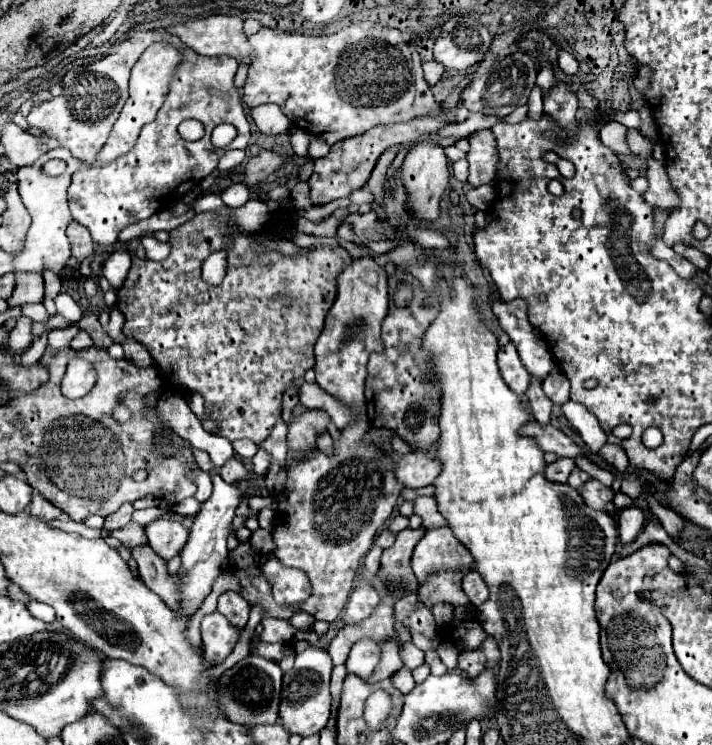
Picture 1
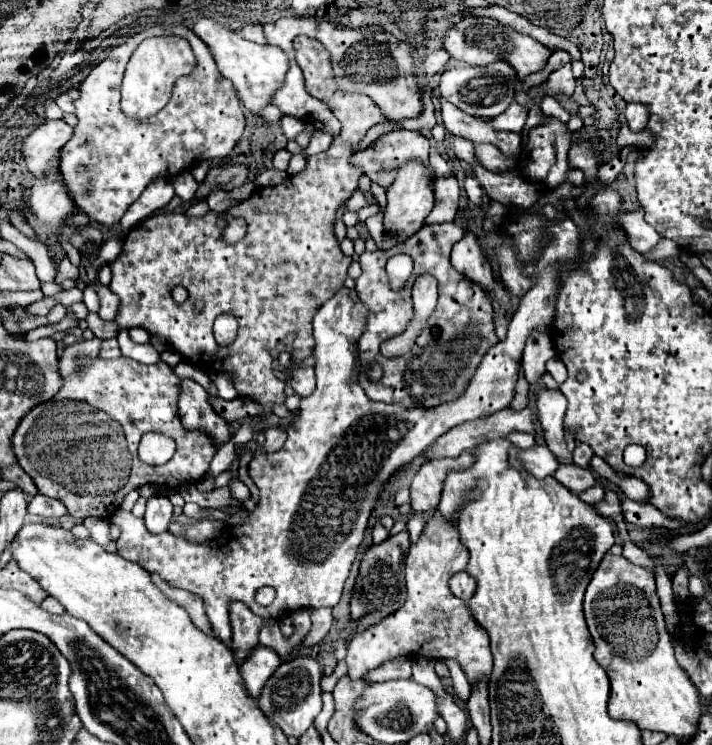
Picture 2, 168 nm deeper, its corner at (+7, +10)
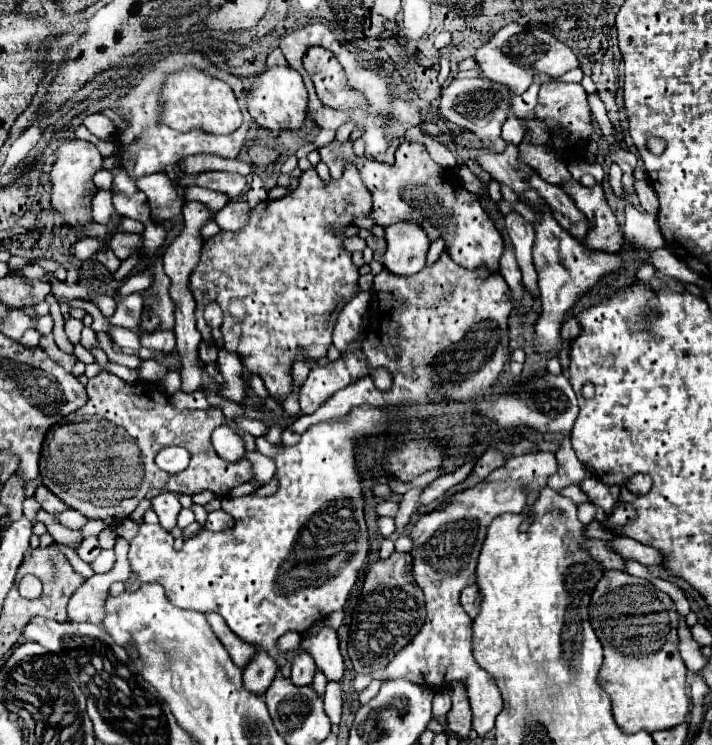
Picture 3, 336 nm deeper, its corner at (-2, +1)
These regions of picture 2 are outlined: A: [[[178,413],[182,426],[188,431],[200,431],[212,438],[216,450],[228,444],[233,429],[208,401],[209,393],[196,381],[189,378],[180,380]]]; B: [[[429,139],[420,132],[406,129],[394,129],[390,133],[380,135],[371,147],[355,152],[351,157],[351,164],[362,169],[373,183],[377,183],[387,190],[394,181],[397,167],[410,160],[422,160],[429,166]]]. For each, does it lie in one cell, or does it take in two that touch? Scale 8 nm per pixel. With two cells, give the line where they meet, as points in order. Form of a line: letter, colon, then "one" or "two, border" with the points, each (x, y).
A: one
B: one

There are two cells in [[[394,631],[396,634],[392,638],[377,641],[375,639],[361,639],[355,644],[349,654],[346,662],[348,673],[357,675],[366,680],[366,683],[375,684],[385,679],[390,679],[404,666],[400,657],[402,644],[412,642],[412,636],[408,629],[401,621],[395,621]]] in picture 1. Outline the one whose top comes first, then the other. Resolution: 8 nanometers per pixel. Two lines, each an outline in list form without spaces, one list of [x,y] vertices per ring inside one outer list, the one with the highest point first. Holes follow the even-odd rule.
[[[395,621],[394,631],[396,634],[392,638],[378,641],[381,648],[381,658],[378,660],[377,666],[373,674],[366,678],[366,683],[375,684],[385,679],[390,679],[404,666],[400,657],[402,644],[412,642],[412,636],[408,629],[401,621]]]
[[[361,639],[355,644],[346,662],[348,673],[368,678],[381,658],[381,648],[375,639]]]

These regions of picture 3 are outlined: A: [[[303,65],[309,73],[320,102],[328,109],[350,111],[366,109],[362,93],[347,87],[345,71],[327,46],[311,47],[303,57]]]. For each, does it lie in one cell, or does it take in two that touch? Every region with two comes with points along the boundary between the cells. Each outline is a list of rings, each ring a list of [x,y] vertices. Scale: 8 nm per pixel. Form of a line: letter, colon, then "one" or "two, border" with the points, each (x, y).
A: one

